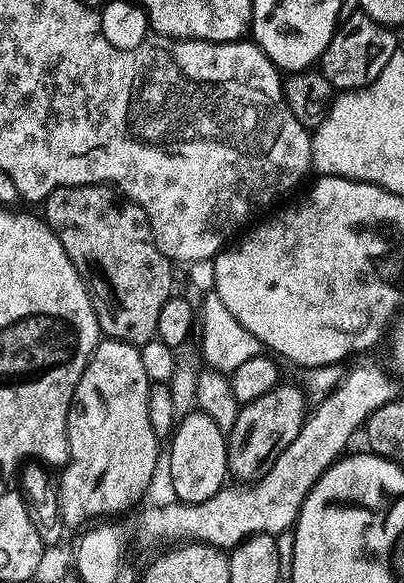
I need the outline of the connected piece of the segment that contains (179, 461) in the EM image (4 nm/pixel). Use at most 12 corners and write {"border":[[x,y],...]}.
{"border":[[200,412],[169,448],[172,497],[211,500],[229,474],[227,434]]}

